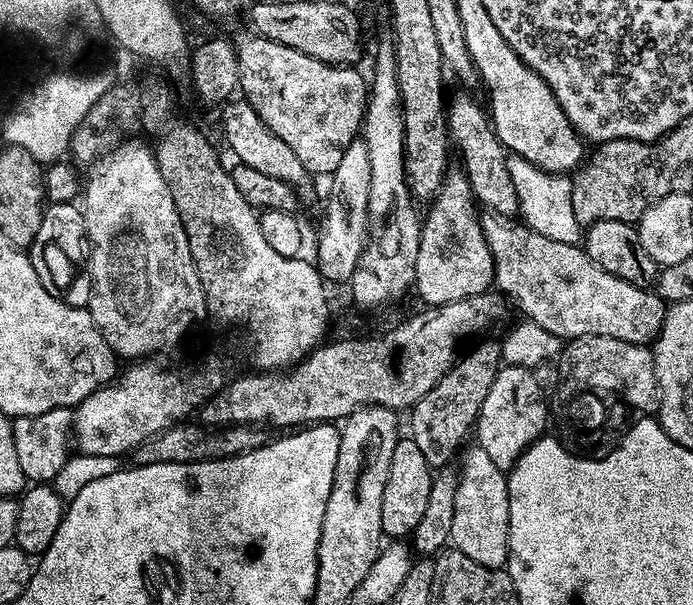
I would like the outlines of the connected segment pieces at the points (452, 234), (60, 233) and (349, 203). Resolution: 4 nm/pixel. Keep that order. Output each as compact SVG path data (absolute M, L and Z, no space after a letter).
M446 171L439 190L436 191L436 195L432 197L427 208L428 216L426 212L420 229L414 292L425 300L423 302L425 305L435 306L458 302L462 298L470 298L489 291L494 284L494 258L490 254L490 246L486 246L486 238L482 234L480 225L481 213L476 212L478 201L472 195L472 187L464 171Z
M76 202L67 204L49 203L44 210L42 226L38 226L38 234L34 234L34 242L30 249L34 274L38 274L38 282L54 294L66 306L75 308L87 308L92 297L92 278L88 275L88 234L84 230L84 213L81 205Z
M358 138L342 154L342 162L338 162L335 172L331 173L332 189L328 192L328 205L324 208L324 221L320 224L320 237L316 240L316 256L314 263L325 281L351 281L354 270L358 266L358 258L362 254L364 244L368 240L368 203L370 202L370 150L366 148L363 138Z

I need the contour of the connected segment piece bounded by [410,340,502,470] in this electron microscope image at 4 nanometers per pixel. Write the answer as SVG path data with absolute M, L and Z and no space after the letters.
M488 340L485 344L478 345L477 348L470 348L457 359L451 370L436 383L434 390L427 392L410 409L410 416L412 416L410 439L414 442L414 446L418 446L418 450L422 450L422 458L426 458L426 462L433 470L439 470L452 462L456 456L456 451L458 451L458 456L461 448L465 445L464 439L467 436L469 439L470 433L473 431L478 414L482 410L482 402L486 398L486 394L490 394L490 386L494 386L494 378L500 373L502 367L502 348L499 343L496 342L495 344L494 341Z

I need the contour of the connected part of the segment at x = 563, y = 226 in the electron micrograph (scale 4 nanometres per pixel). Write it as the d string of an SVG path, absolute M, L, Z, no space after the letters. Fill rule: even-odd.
M516 153L509 155L507 169L510 171L510 178L514 181L514 188L518 192L519 213L525 224L536 233L556 242L579 243L582 238L582 228L574 218L571 179L562 174L543 171Z

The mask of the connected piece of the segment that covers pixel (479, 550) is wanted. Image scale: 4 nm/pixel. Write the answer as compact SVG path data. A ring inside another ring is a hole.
M477 445L467 447L459 471L458 492L455 495L451 543L460 553L482 566L501 568L507 565L509 544L509 488L505 471L487 457Z

